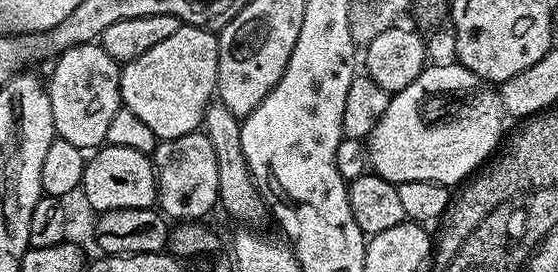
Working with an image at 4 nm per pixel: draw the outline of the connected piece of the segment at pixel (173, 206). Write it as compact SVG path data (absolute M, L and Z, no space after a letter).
M195 132L159 141L152 155L154 174L158 177L157 209L167 219L196 222L205 219L213 206L219 205L220 172L216 148L204 132Z

